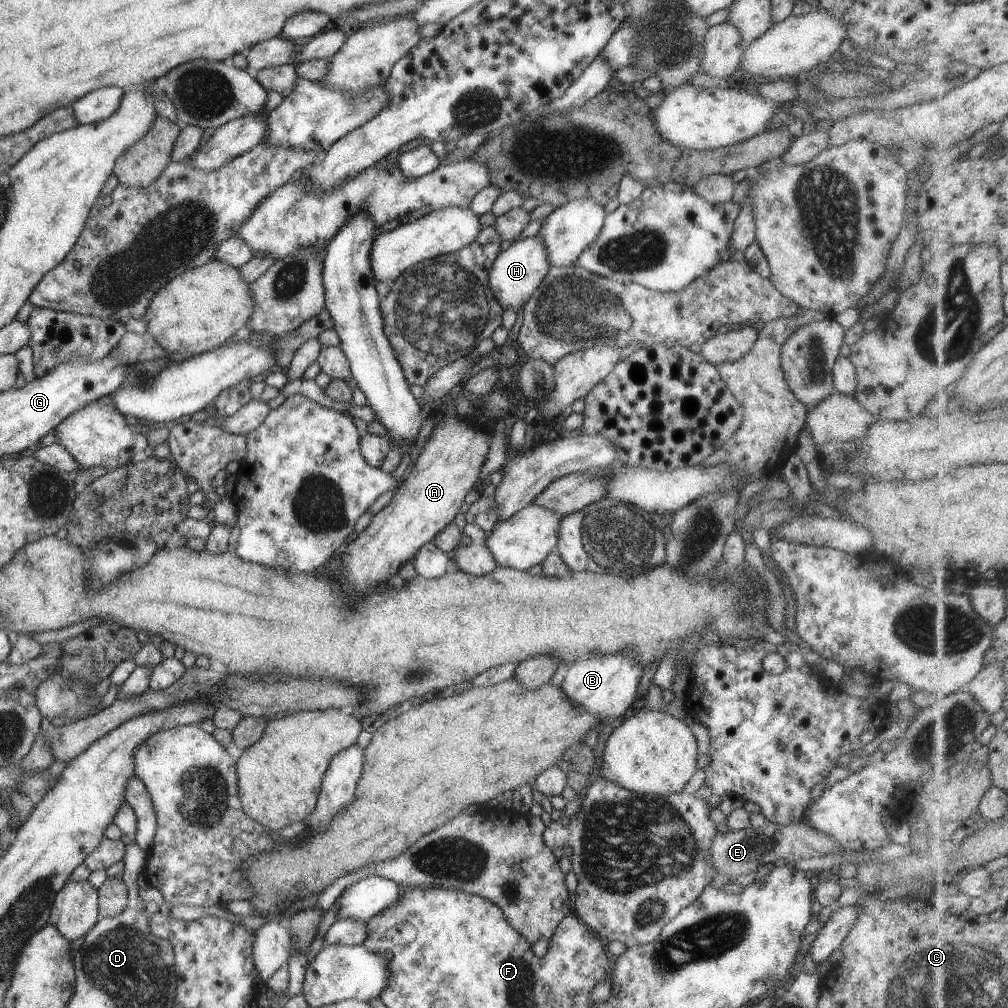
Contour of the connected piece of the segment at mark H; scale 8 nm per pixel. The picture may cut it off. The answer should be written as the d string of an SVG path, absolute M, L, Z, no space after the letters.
M539 234L517 240L497 255L493 261L491 270L487 276L487 284L491 291L491 296L497 300L497 304L501 306L501 310L512 310L517 312L523 303L527 302L531 293L541 284L541 280L547 270L549 270L549 262L547 262L547 250L543 246L543 240L539 238Z

